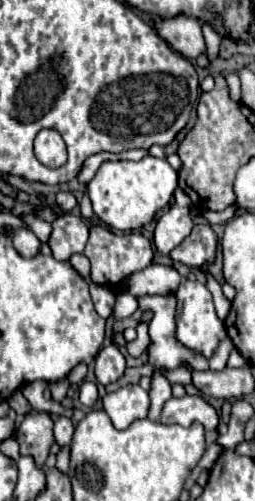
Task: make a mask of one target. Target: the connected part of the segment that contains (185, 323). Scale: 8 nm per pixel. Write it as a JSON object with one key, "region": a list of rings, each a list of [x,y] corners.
{"region":[[[183,280],[177,290],[177,298],[179,298],[179,304],[177,304],[177,338],[179,338],[179,342],[195,352],[203,352],[209,358],[215,352],[215,348],[219,346],[219,342],[227,336],[225,324],[215,314],[211,292],[207,290],[205,284],[201,284],[197,280]]]}

